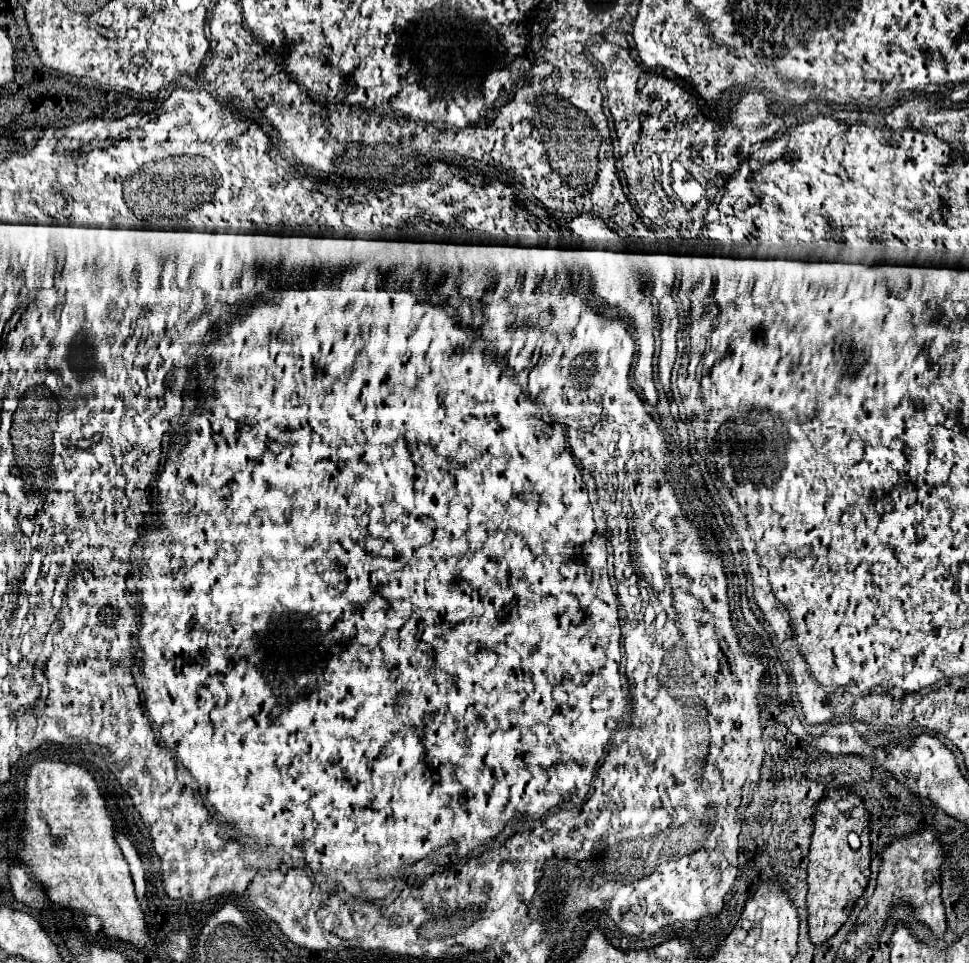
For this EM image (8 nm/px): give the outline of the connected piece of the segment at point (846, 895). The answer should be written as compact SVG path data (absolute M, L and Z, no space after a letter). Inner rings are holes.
M835 788L827 792L823 800L815 804L813 812L813 834L811 834L811 850L809 850L809 938L813 944L823 944L829 936L833 936L841 924L847 920L849 910L863 894L869 880L869 828L867 828L867 810L863 798L855 792ZM857 832L861 838L859 850L853 850L847 834Z

